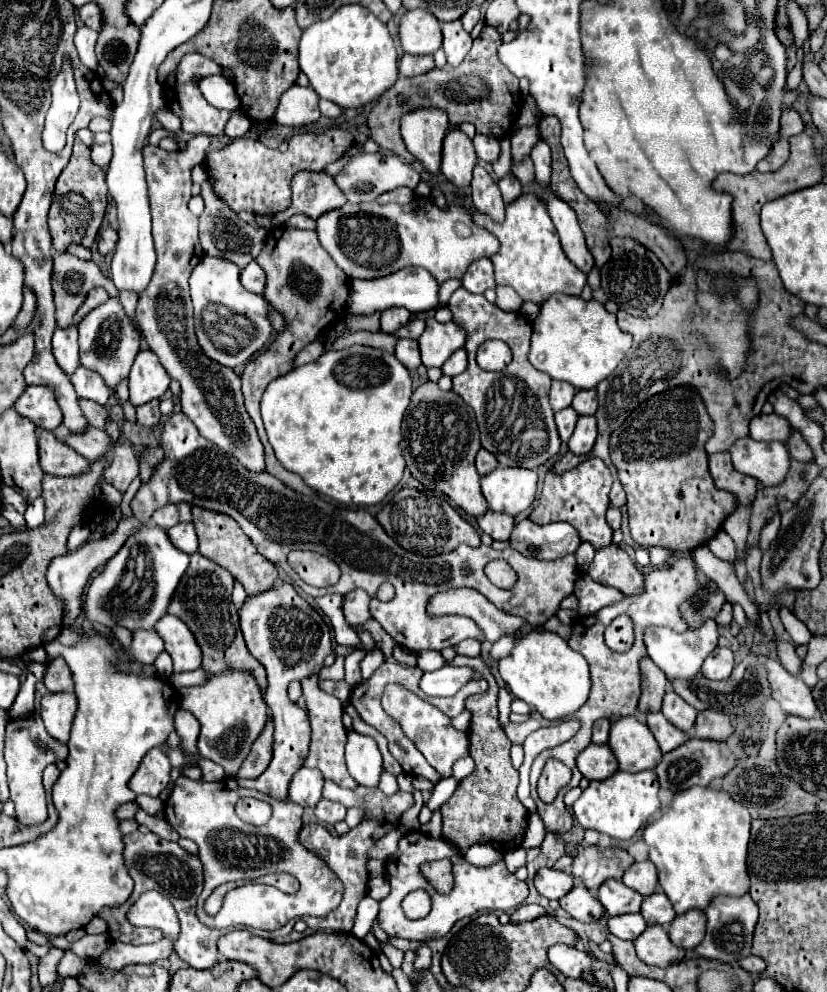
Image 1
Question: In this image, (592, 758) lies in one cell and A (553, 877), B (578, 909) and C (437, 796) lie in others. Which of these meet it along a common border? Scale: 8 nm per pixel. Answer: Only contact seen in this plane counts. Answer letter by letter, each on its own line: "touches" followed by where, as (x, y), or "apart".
A: apart
B: apart
C: apart

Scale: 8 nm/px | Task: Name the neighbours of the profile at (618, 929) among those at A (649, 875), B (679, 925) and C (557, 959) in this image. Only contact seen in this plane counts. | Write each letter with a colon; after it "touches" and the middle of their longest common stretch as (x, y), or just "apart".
A: apart
B: apart
C: apart

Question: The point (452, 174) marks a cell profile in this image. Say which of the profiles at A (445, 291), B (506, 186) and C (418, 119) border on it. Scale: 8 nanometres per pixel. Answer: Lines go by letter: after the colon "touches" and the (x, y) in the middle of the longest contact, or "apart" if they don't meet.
A: apart
B: apart
C: touches (442, 149)

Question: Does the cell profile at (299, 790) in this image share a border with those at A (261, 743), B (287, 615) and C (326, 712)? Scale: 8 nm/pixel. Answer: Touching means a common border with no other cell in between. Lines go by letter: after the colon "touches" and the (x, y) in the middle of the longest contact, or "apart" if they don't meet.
A: apart
B: touches (290, 781)
C: touches (317, 768)

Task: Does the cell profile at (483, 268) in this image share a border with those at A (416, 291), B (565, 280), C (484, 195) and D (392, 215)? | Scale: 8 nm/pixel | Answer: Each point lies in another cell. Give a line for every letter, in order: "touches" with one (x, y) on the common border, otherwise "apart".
A: apart
B: touches (493, 272)
C: apart
D: touches (472, 263)

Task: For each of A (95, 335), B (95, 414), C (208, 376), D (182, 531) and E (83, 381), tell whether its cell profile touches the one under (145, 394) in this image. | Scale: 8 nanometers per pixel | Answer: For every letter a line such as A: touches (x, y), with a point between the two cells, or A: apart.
A: touches (132, 364)
B: apart
C: touches (161, 363)
D: apart
E: apart

